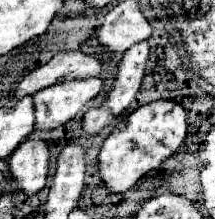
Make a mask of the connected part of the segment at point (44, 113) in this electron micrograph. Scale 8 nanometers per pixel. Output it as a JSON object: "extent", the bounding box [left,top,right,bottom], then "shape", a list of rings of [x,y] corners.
{"extent":[33,78,103,130],"shape":[[[83,78],[53,84],[49,88],[39,90],[33,96],[35,128],[49,130],[69,122],[91,98],[95,98],[101,92],[101,88],[103,88],[101,78]]]}

